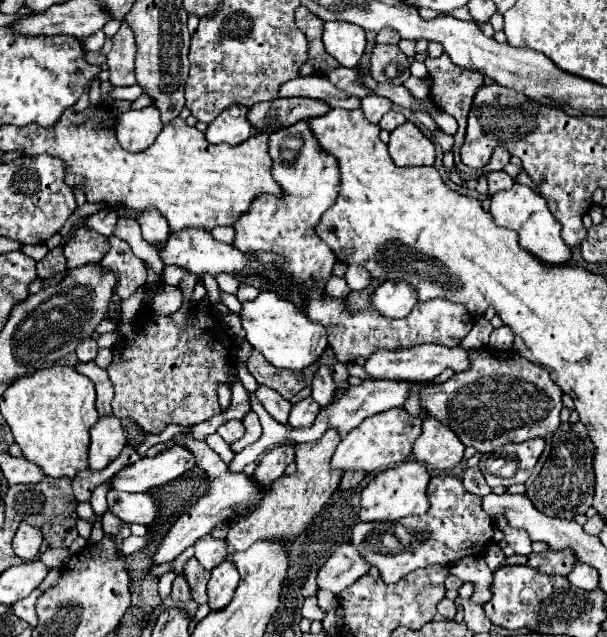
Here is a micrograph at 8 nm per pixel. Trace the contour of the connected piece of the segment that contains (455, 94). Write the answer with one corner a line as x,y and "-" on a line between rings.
442,54
440,58
426,58
426,62
424,62
424,64
426,64
428,74
430,74
430,80
432,80
432,84
430,84
430,98
432,98
432,102
434,102
440,110
444,110
444,112
448,112
450,116
454,116
454,118
456,118
456,122
458,122
458,132
453,136
454,166
456,170
466,172
466,174
472,174
472,178
478,178
484,172
503,170
504,166
510,162
510,154
508,154
508,150
506,150
504,146
496,147
494,154
492,154
490,164
481,170
472,170
472,168
464,166
464,164
462,164
460,154
458,154
458,152
460,152
460,148
462,148
462,144
464,144
464,130
466,130
466,118
468,118
468,112
470,112
470,106
472,106
472,96
474,96
474,94
476,94
476,90
484,84
484,76
480,76
478,72
464,70
464,68
456,66
456,64
448,58
448,54

